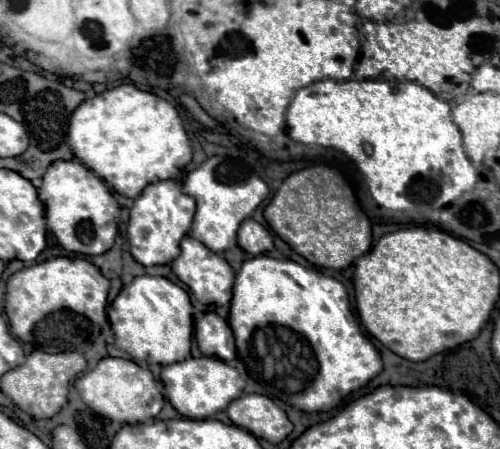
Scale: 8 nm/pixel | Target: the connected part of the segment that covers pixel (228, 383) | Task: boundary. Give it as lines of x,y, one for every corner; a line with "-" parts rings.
192,357
180,363
166,365
162,367
160,381
164,385
164,393
170,399
172,407
180,415
194,419
206,419
218,411
224,411
230,401
242,395
244,389
244,379
240,377
240,373
232,365
216,357
200,357
200,359

